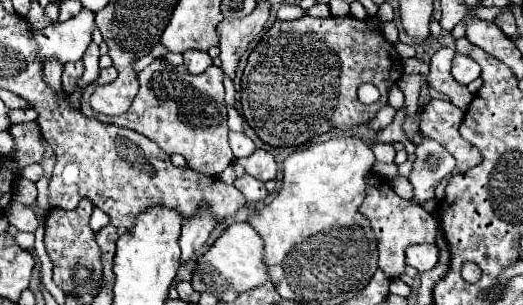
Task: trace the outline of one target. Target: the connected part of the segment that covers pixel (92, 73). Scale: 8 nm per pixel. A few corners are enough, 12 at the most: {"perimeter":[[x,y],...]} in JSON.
{"perimeter":[[99,46],[86,49],[82,61],[84,72],[78,87],[92,85],[101,70]]}

